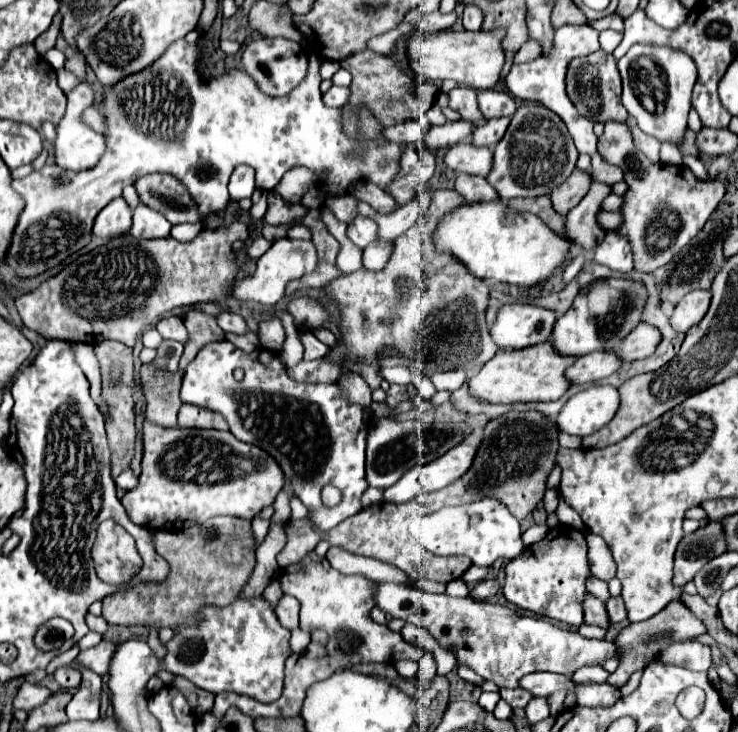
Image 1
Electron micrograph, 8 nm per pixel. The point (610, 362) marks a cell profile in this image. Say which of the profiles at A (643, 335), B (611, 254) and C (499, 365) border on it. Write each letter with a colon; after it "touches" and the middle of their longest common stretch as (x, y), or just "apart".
A: touches (617, 357)
B: apart
C: touches (565, 370)

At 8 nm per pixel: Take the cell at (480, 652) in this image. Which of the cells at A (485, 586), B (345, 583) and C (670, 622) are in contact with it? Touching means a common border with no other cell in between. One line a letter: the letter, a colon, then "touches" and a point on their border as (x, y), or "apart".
A: touches (480, 600)
B: touches (374, 594)
C: touches (616, 647)

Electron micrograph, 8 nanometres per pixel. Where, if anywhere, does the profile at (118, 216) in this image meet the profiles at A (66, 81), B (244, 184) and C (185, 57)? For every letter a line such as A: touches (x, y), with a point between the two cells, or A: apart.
A: apart
B: apart
C: touches (100, 210)

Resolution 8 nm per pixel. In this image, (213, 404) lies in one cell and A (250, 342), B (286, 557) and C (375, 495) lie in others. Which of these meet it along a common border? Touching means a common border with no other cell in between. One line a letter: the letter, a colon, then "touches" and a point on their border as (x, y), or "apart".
A: touches (241, 348)
B: touches (314, 527)
C: touches (361, 497)

